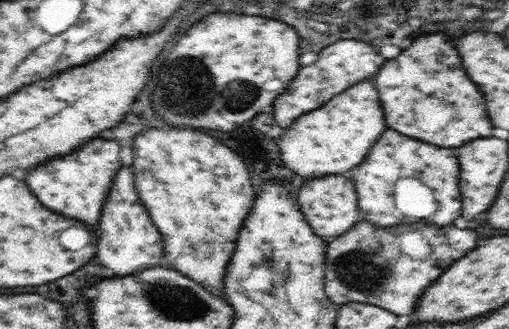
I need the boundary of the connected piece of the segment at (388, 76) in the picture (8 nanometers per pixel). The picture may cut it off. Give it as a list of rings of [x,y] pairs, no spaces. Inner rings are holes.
[[[443,32],[419,36],[397,58],[387,60],[375,76],[375,86],[379,90],[381,104],[385,108],[387,126],[405,136],[413,136],[423,142],[445,146],[445,148],[457,148],[469,140],[485,138],[485,136],[493,134],[493,124],[485,110],[483,92],[469,80],[459,52],[451,44],[449,36],[445,36]],[[429,96],[441,98],[445,104],[453,104],[453,110],[457,112],[457,120],[449,120],[447,126],[443,126],[437,132],[427,132],[427,130],[419,128],[415,124],[413,106]]]

